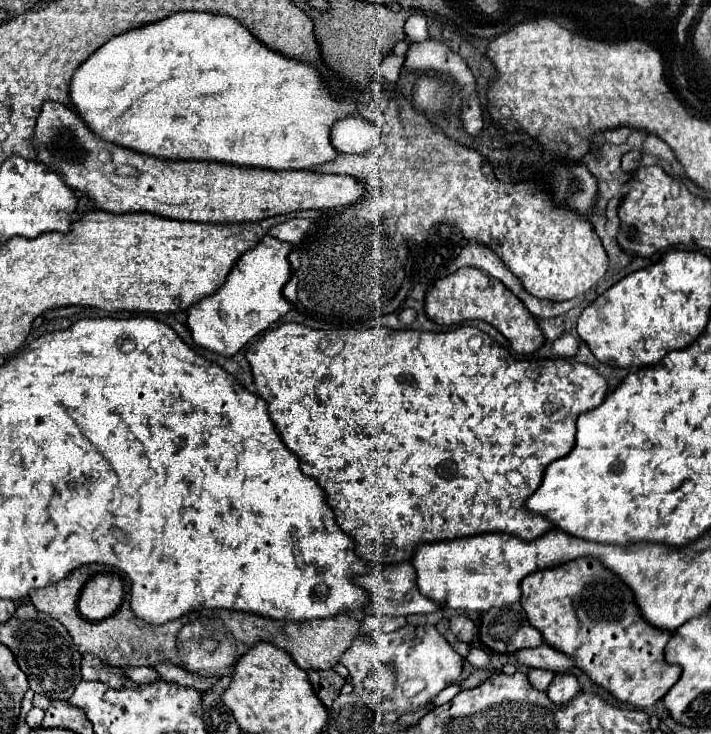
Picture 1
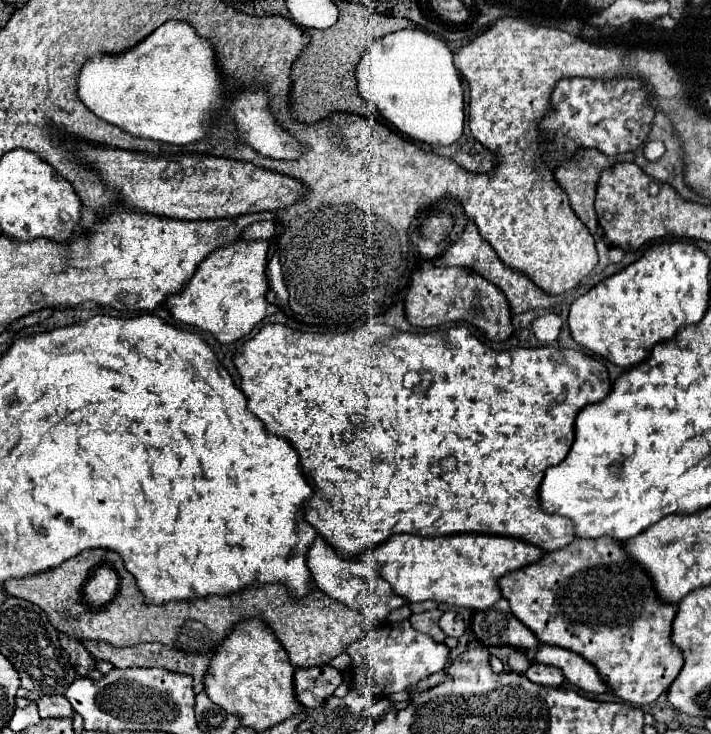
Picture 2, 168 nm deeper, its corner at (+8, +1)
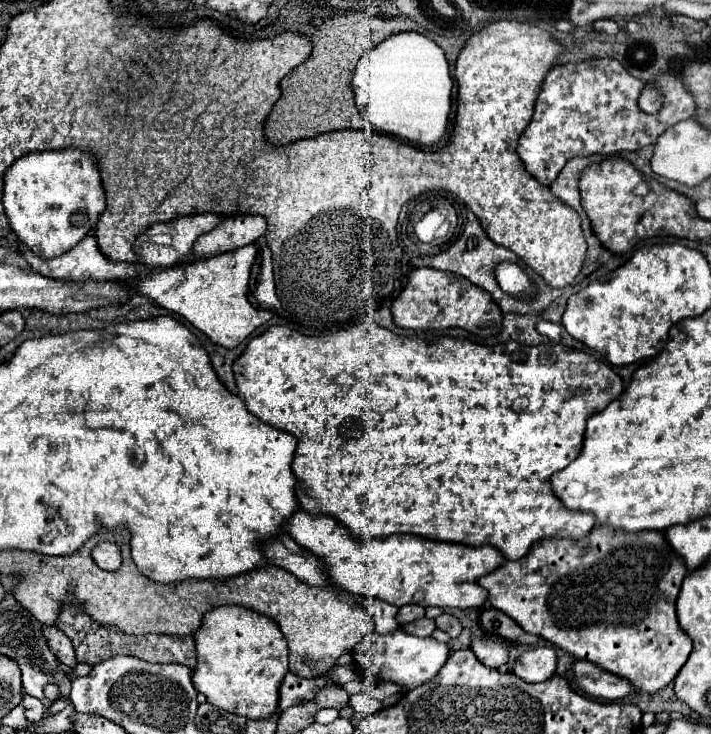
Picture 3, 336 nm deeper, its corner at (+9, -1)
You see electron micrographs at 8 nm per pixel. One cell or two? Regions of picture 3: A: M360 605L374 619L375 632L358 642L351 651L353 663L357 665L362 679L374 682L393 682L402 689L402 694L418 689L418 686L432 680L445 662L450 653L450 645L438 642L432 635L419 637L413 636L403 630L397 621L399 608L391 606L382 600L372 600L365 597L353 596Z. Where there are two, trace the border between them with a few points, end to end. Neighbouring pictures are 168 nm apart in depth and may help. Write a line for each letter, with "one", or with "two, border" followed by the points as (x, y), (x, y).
A: two, border (401, 627), (389, 633), (375, 633)

